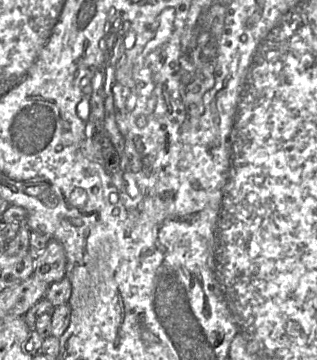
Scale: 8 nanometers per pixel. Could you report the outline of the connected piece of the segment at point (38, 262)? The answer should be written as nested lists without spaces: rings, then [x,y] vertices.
[[[51,240],[47,247],[36,257],[32,277],[47,284],[53,284],[66,276],[67,258],[63,246]]]

